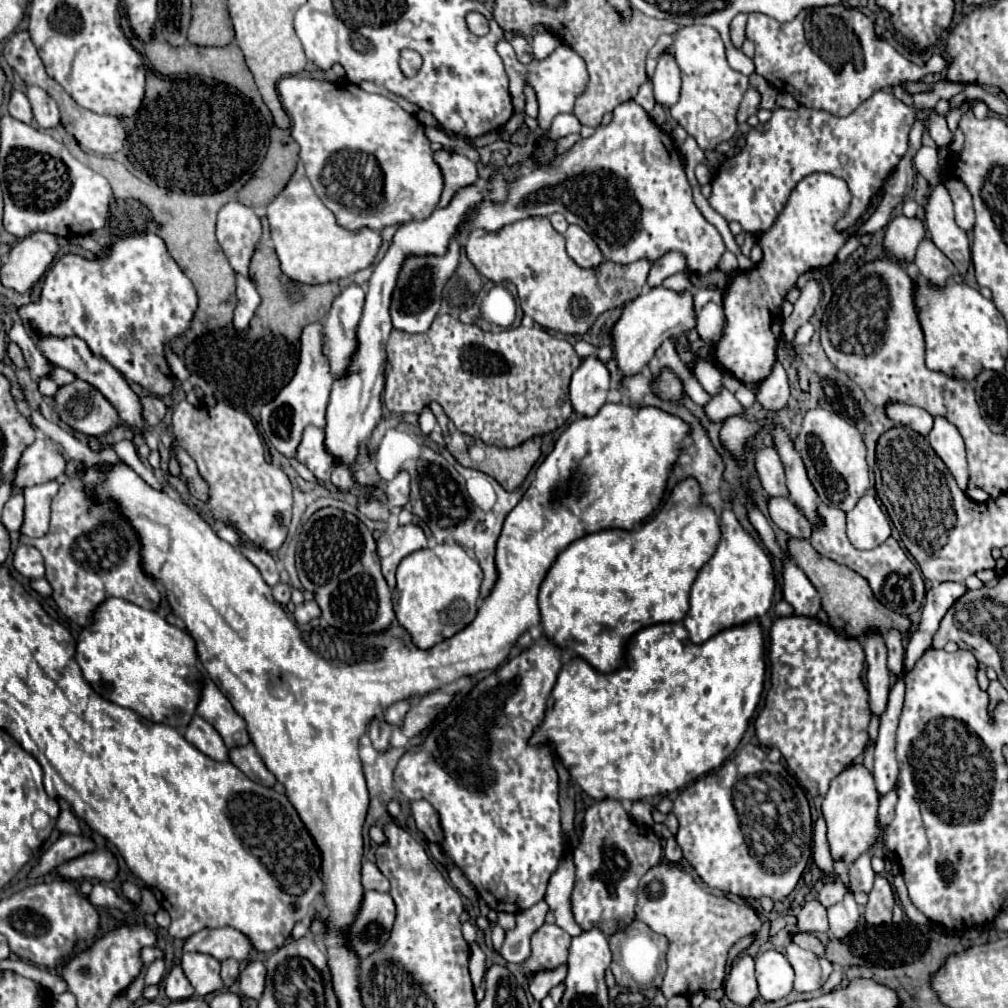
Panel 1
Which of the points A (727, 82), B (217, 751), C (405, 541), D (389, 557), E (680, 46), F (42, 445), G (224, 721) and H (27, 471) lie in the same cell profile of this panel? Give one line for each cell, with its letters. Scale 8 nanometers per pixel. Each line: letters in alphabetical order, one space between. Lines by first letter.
A E
B
C D
F H
G

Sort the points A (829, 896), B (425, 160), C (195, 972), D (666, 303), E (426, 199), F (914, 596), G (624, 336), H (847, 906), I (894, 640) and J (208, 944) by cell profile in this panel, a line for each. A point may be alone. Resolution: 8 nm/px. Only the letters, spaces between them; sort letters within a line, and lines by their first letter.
A
B E
C
D G
F
H
I
J

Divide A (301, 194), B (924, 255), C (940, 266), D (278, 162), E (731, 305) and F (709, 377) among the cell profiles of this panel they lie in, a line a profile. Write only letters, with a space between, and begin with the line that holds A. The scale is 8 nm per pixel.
A
B C
D
E
F

